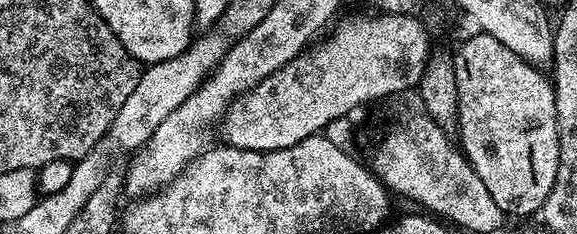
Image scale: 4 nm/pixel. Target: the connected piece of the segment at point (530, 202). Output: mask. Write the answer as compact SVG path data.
M477 31L475 35L470 37L460 49L455 49L454 52L456 85L458 86L459 147L462 149L464 157L470 162L470 166L474 166L478 178L482 178L486 190L490 190L494 202L498 205L498 210L502 210L509 217L532 216L535 212L537 215L543 209L546 198L554 186L554 174L558 174L558 118L554 114L554 90L552 89L551 79L545 73L543 76L540 73L543 71L537 65L526 62L521 56L514 54L514 50L502 46L502 42L498 42L498 38L494 38L489 32Z

